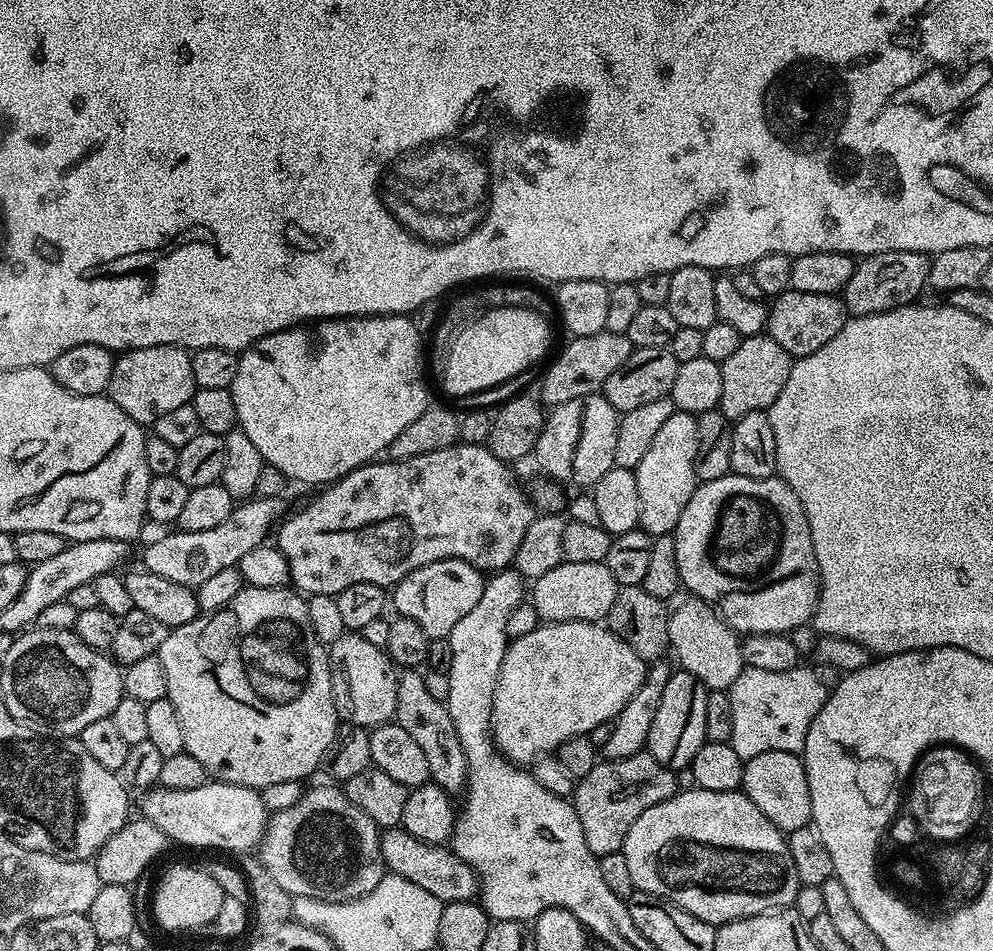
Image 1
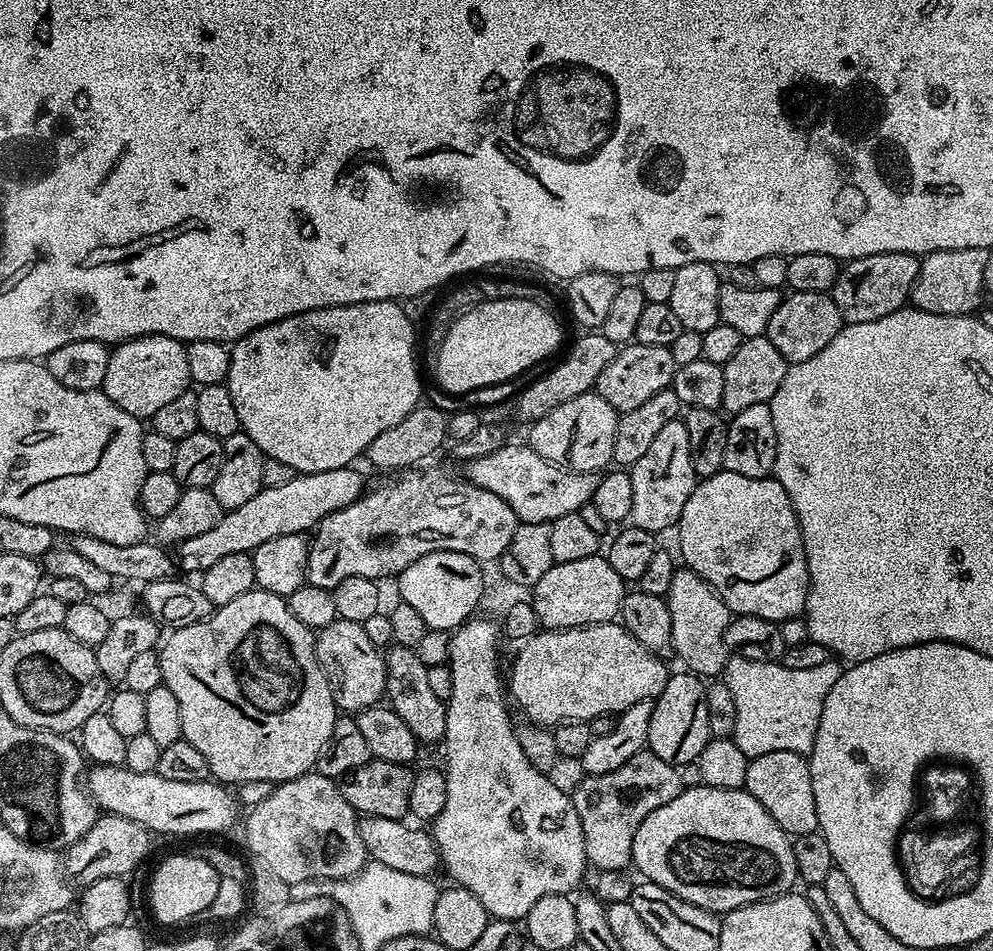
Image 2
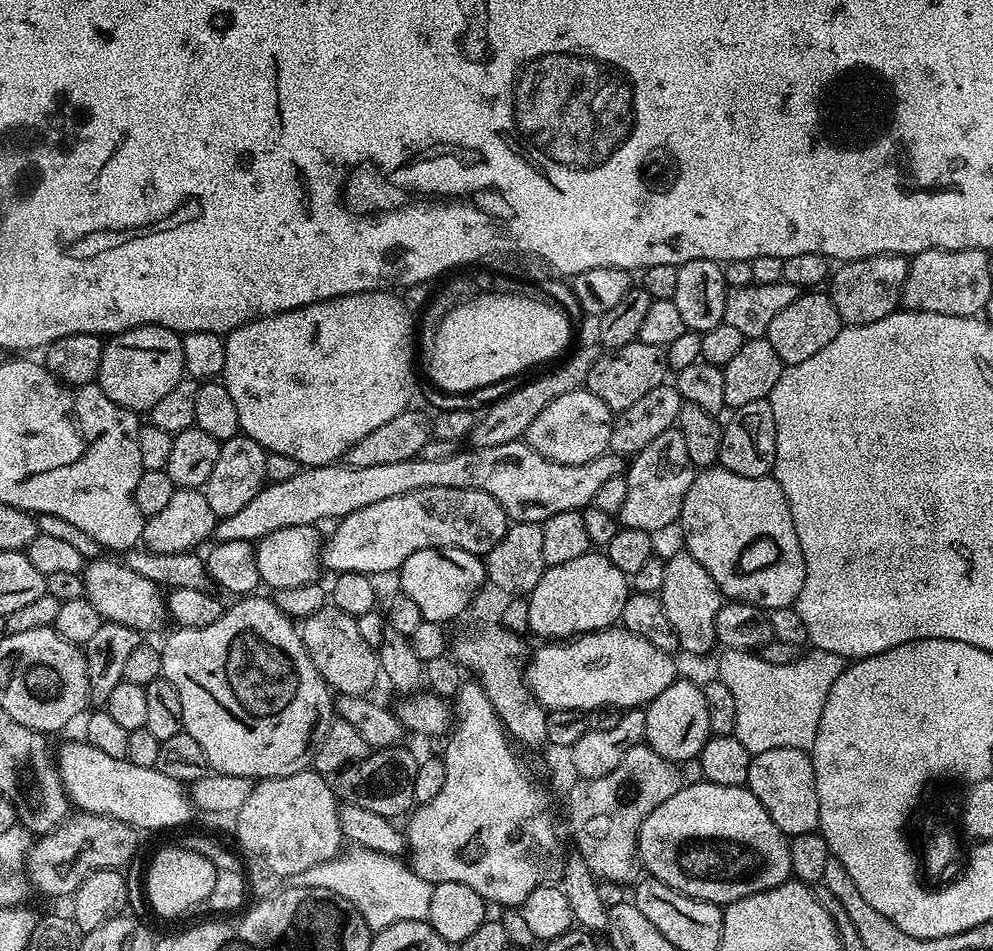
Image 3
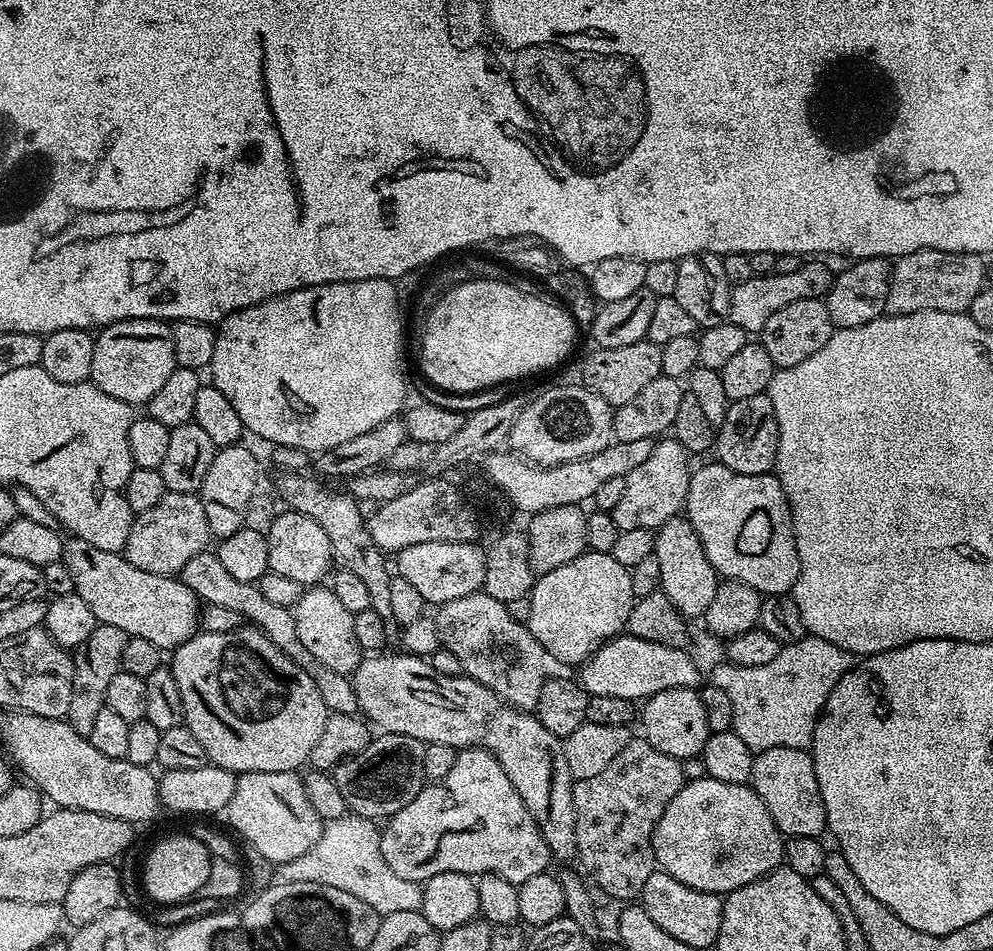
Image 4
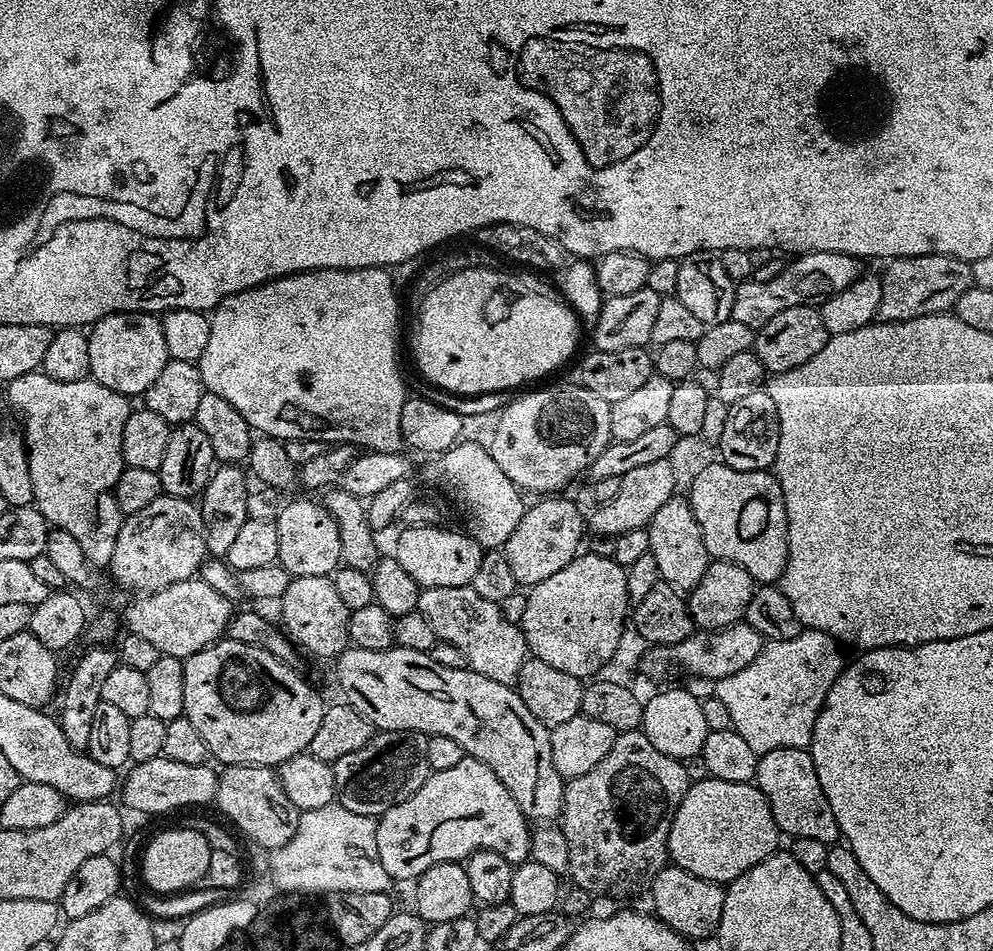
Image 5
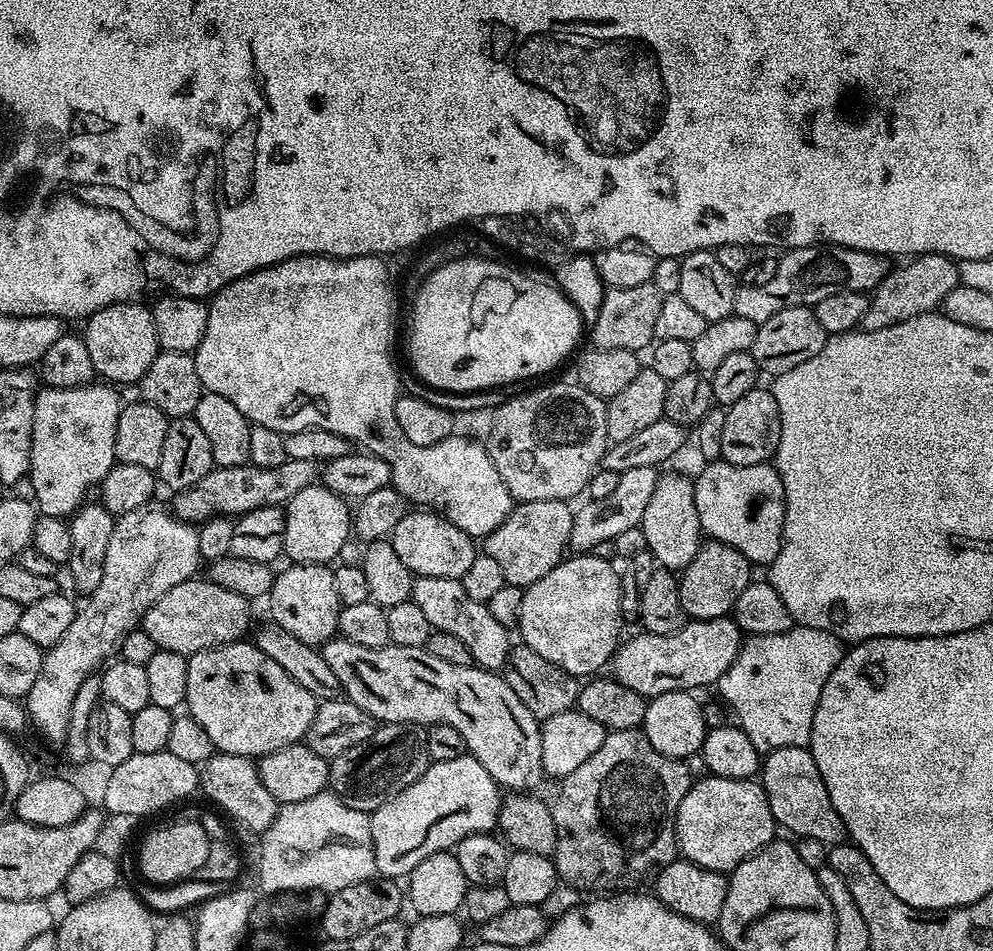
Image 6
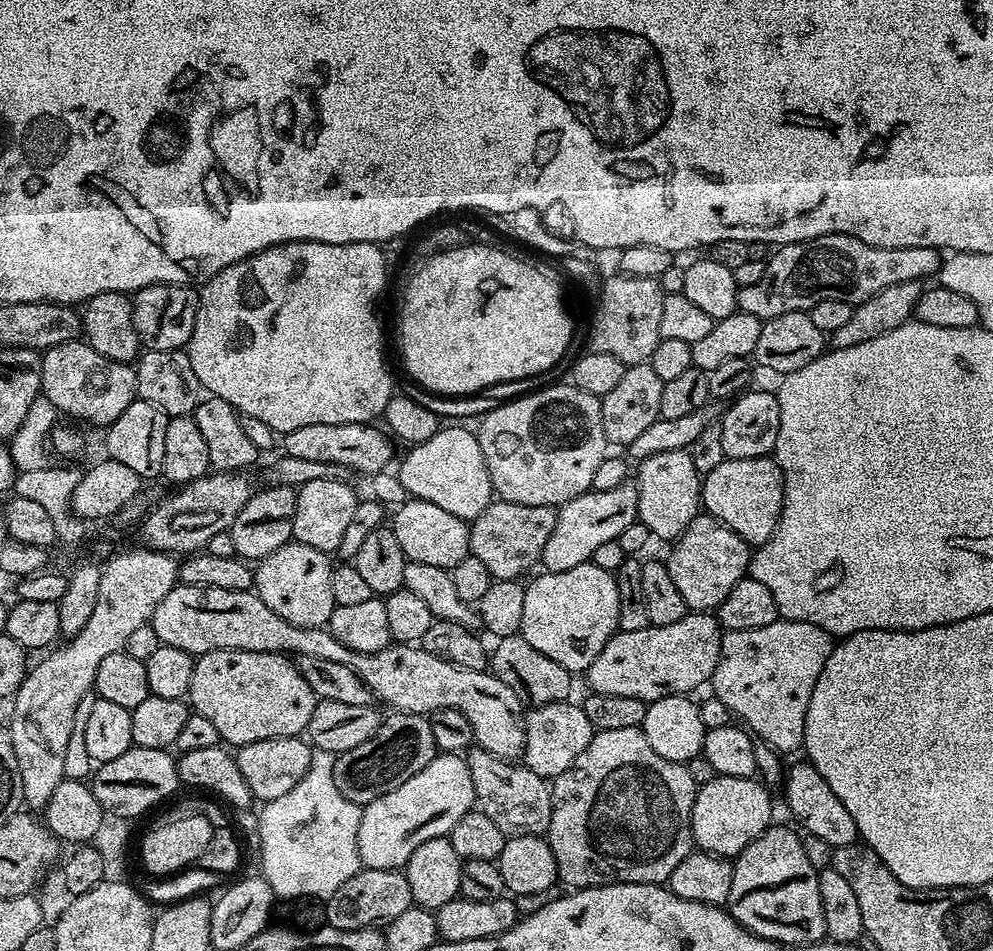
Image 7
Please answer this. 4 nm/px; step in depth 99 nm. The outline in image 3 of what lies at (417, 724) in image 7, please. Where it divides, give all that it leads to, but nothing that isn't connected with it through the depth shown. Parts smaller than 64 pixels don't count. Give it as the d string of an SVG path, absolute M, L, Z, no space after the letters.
M404 747L377 748L369 751L365 760L340 769L334 776L334 791L337 797L343 803L362 806L362 810L374 810L374 814L389 818L400 815L403 817L416 804L414 774L418 763L418 756Z

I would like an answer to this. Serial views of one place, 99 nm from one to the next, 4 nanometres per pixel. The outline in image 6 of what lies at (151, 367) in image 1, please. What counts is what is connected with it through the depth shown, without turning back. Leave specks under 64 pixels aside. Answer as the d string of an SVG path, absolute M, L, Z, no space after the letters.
M144 302L131 304L111 304L98 310L83 321L82 339L86 351L90 353L90 362L94 366L96 376L101 381L113 385L135 385L150 370L150 362L162 351L158 342L158 334L154 330L152 309Z

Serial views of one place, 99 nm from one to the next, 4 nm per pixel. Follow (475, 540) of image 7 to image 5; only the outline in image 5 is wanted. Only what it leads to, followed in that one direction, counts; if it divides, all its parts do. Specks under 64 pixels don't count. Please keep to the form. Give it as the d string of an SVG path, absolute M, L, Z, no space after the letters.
M552 494L540 498L536 505L525 507L522 522L514 526L514 534L506 538L503 554L506 562L510 562L510 570L514 573L517 585L531 586L542 582L542 578L550 578L550 574L558 574L562 566L581 555L580 543L586 532L586 516L572 500L563 500L563 495Z

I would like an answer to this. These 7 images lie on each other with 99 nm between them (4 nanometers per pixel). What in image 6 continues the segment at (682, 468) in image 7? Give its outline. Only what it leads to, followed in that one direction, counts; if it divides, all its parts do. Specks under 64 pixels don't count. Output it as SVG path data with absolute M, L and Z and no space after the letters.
M668 472L657 479L654 494L650 494L646 514L642 514L638 527L646 534L648 551L659 567L683 570L694 558L694 554L698 554L702 543L702 529L698 522L698 510L694 506L692 486L691 479L687 480L676 472Z

